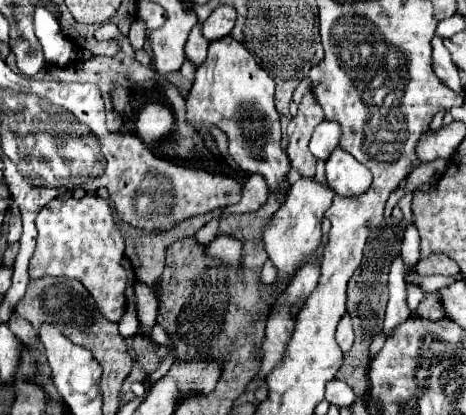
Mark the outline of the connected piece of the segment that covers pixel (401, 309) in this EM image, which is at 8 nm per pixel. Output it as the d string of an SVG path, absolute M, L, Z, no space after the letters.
M397 257L391 265L391 271L389 271L389 303L387 303L385 323L383 323L385 337L391 337L395 327L401 325L409 317L411 317L411 309L407 307L407 289L405 289L405 279L403 279L403 263L401 263L401 257Z

